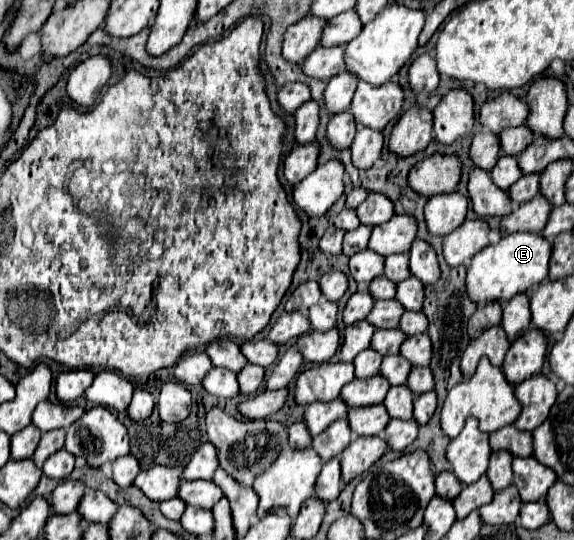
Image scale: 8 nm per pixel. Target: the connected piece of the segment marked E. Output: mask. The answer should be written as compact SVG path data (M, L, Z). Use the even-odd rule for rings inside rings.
M514 232L504 236L498 244L490 244L480 250L470 266L466 276L468 296L476 304L494 302L494 300L510 300L518 292L526 292L536 284L544 282L548 276L548 262L552 254L552 244L542 234L532 232Z

